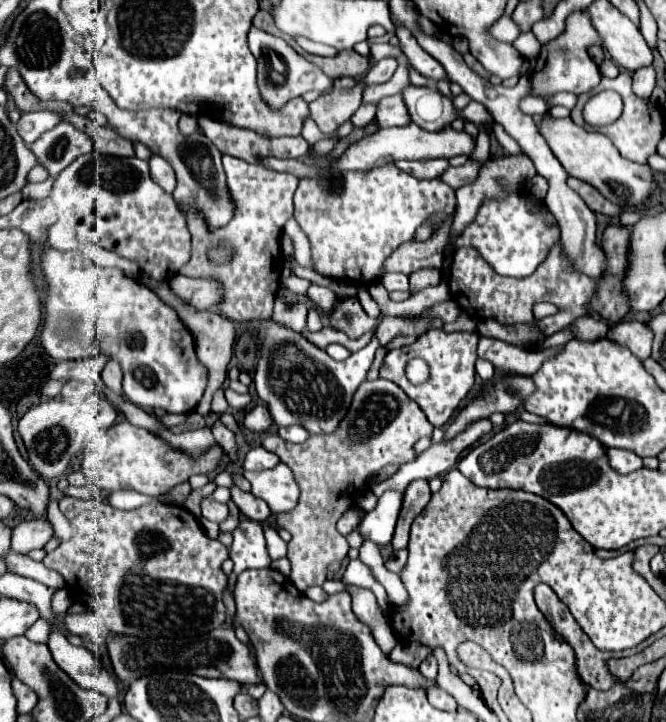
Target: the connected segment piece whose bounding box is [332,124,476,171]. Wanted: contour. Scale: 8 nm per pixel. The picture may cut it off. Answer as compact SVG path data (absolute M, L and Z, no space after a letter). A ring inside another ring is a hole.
M408 124L402 128L380 128L374 136L362 138L347 148L347 152L336 158L332 170L370 170L394 160L434 160L434 158L454 158L454 156L472 156L476 140L466 132L456 132L454 128L446 128L442 132L426 132L416 124Z

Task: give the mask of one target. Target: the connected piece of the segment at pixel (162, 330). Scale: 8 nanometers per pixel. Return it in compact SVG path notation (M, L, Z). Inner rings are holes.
M48 248L48 250L42 254L40 266L42 266L42 270L44 270L44 274L46 274L46 280L48 280L46 298L44 298L44 302L46 302L46 320L44 320L44 330L42 330L40 342L42 342L44 350L46 350L52 358L56 358L56 360L78 360L78 358L84 358L84 350L94 350L94 334L98 334L98 350L102 350L102 354L108 354L110 358L118 360L120 366L122 366L122 372L124 372L122 394L124 394L124 398L128 398L128 402L136 404L138 408L142 408L142 410L146 410L146 412L152 412L152 410L156 410L156 408L162 408L162 410L166 410L166 412L170 412L170 414L188 414L188 412L192 412L192 410L198 406L198 402L200 402L200 398L202 398L202 394L204 394L204 388L206 388L206 370L202 368L202 364L200 364L198 358L196 358L194 338L190 336L190 330L182 324L182 320L178 318L178 314L176 314L170 306L166 306L150 288L142 286L140 282L134 282L132 278L126 278L126 276L124 276L120 270L116 270L116 268L100 268L100 266L96 266L96 264L90 264L90 262L82 260L82 256L80 256L78 252L58 252L58 250L54 250L54 248Z

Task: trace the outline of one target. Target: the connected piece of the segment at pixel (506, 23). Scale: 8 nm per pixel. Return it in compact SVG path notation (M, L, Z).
M502 16L498 22L496 22L496 26L492 28L492 32L494 32L494 38L498 38L498 40L508 40L508 42L514 42L518 36L520 36L520 26L512 20L512 16Z

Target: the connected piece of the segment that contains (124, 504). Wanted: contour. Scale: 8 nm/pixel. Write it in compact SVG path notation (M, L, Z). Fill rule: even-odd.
M116 490L108 496L108 504L112 504L114 508L120 508L120 510L136 510L150 502L154 502L154 498L140 494L140 492L132 492L132 490Z

